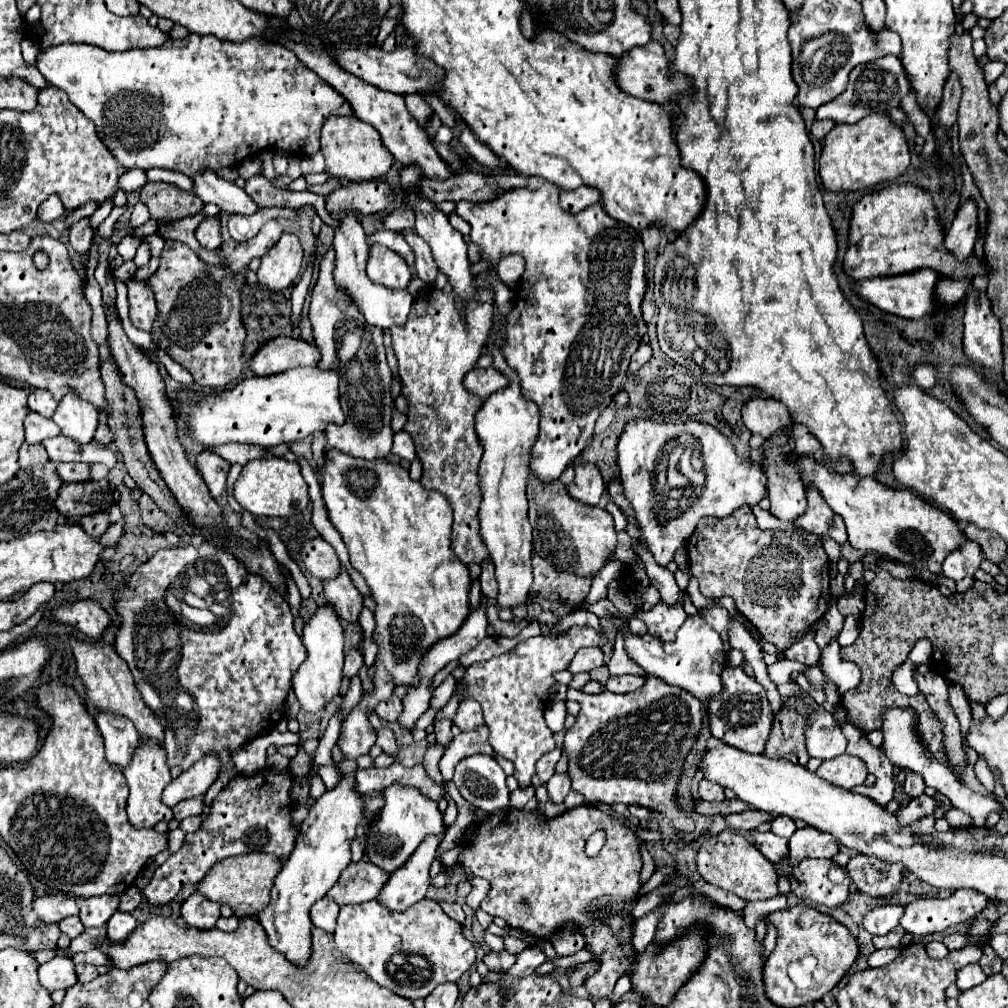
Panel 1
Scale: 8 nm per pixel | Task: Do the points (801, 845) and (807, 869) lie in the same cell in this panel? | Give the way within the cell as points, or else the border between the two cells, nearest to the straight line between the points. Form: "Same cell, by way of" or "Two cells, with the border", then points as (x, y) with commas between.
Two cells, with the border (789, 875), (790, 872), (794, 869), (794, 866), (797, 866), (802, 860), (808, 858), (831, 859)

